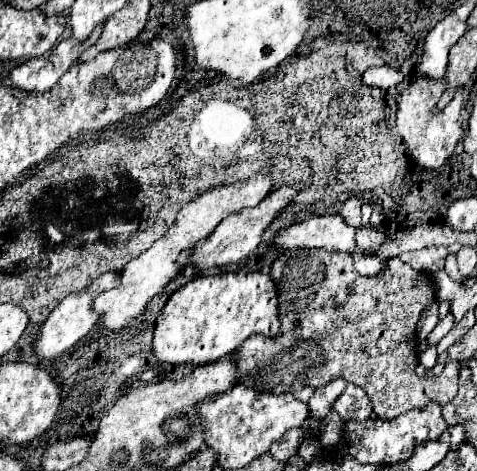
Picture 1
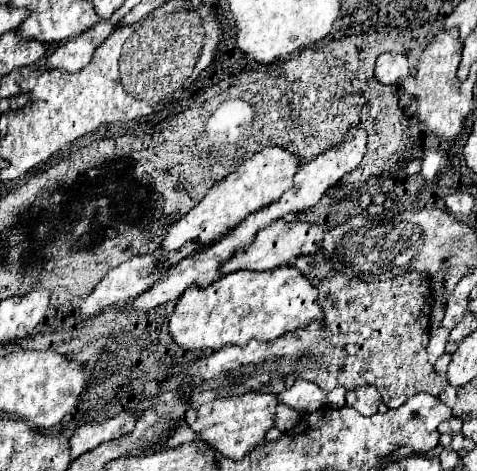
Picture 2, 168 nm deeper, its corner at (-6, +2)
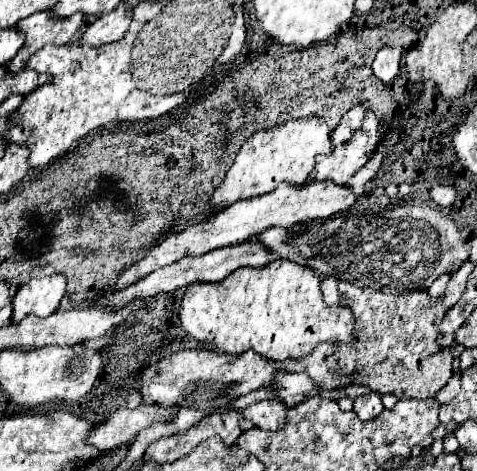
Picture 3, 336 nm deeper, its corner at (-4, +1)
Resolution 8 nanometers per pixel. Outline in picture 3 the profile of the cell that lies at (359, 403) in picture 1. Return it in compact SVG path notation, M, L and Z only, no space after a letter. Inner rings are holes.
M369 392L369 394L361 394L355 398L355 414L361 420L373 420L383 412L383 404L381 404L381 394L377 392Z

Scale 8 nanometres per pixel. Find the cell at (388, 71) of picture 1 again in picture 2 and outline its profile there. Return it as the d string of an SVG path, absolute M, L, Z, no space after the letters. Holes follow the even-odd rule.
M385 53L377 59L375 65L375 79L383 85L395 85L407 79L409 65L403 53Z

